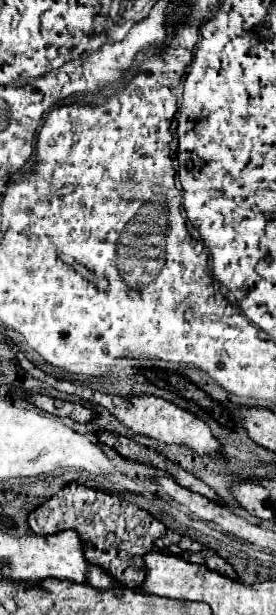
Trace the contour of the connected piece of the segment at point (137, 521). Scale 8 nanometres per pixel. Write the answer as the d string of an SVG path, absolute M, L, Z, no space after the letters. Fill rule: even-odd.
M79 483L65 485L57 495L31 511L27 523L33 533L57 533L65 529L77 531L83 541L85 559L103 567L115 575L121 585L131 589L135 589L145 577L145 571L139 571L143 569L143 555L149 551L159 551L157 541L165 531L165 525L147 511Z

